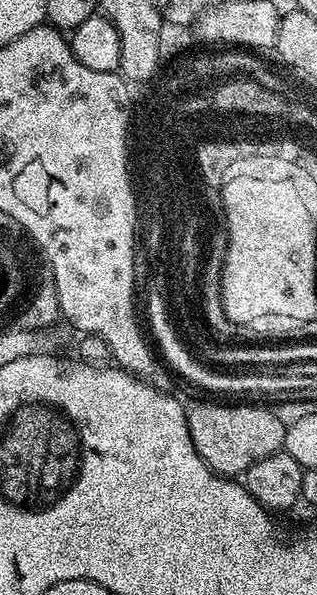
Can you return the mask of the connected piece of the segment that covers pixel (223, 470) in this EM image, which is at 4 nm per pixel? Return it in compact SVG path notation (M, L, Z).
M197 404L188 409L187 415L189 433L197 453L218 476L240 477L255 462L259 462L259 458L267 458L282 451L285 443L286 421L281 421L269 408L256 408L253 404Z

